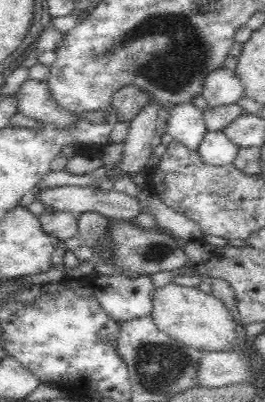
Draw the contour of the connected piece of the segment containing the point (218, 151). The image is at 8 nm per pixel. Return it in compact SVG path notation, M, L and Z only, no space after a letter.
M204 131L204 137L196 149L200 161L212 166L232 164L239 147L228 140L221 131Z

